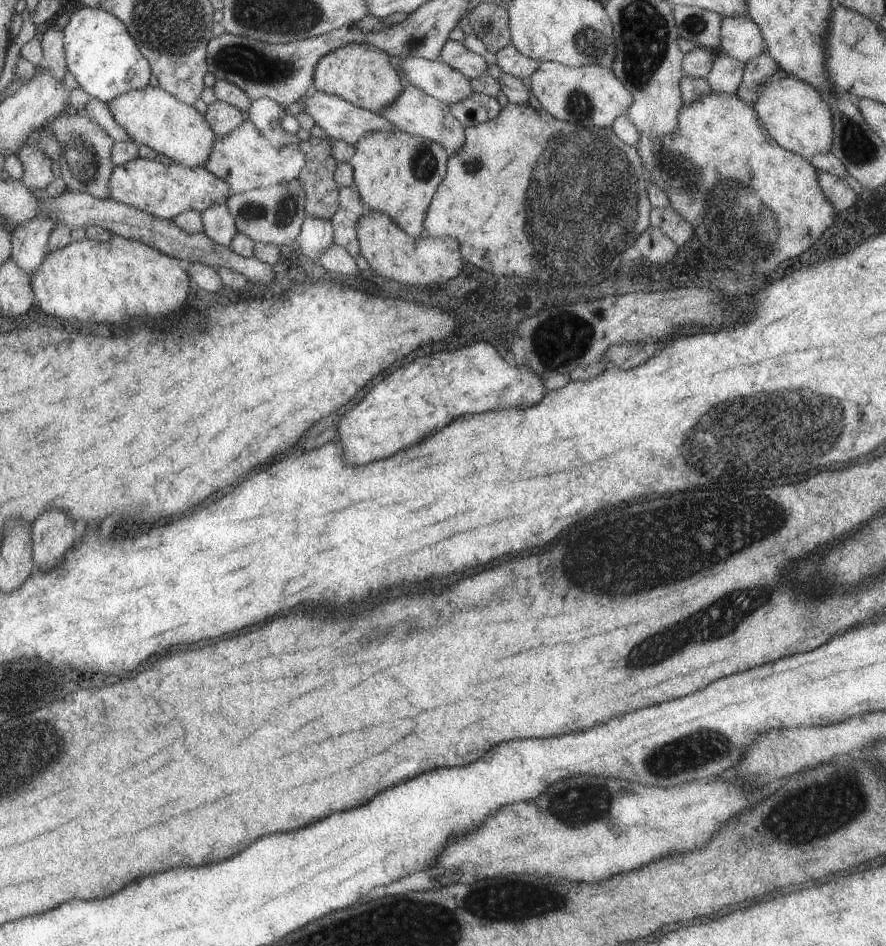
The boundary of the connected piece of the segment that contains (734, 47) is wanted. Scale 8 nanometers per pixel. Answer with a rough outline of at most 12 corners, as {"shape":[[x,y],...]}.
{"shape":[[749,14],[724,16],[720,49],[746,64],[766,49]]}

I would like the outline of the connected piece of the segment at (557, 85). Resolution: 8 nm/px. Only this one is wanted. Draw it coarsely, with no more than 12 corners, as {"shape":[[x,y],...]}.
{"shape":[[542,61],[530,86],[548,114],[610,129],[633,102],[598,64]]}

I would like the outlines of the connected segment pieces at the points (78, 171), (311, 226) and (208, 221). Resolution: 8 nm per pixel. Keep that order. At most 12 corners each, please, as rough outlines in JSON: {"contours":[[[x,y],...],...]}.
{"contours":[[[83,112],[44,130],[66,190],[106,199],[114,140]],[[306,216],[298,238],[317,264],[335,244],[331,219]],[[226,202],[203,212],[203,232],[230,246],[239,230]]]}

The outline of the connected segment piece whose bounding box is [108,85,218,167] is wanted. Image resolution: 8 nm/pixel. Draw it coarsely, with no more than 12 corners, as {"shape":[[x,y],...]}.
{"shape":[[160,86],[108,102],[139,146],[204,167],[218,138]]}

